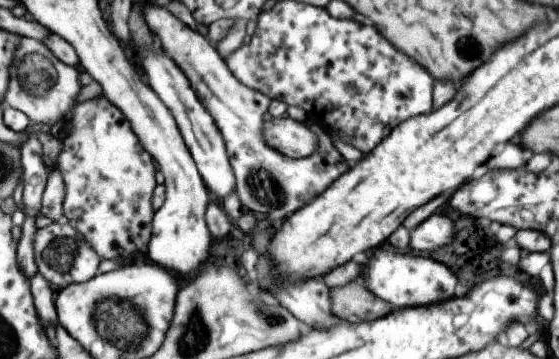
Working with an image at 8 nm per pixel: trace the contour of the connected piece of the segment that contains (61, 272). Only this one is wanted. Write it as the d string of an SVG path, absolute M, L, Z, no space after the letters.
M66 221L52 223L37 229L32 238L32 250L37 272L48 281L54 291L70 283L86 282L92 276L99 274L98 262L100 259L88 246L88 242L74 228L68 226Z

